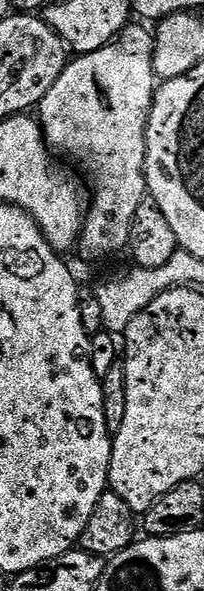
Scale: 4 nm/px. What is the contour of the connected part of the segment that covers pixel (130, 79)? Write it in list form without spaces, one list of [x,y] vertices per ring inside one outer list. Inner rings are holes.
[[[128,24],[112,42],[105,44],[105,48],[72,57],[65,72],[57,76],[57,84],[45,92],[37,107],[37,121],[43,128],[48,147],[55,152],[60,150],[79,162],[91,181],[89,209],[77,243],[77,254],[83,258],[107,258],[110,254],[124,253],[129,244],[129,232],[133,228],[133,216],[137,216],[141,200],[148,197],[145,164],[147,117],[151,114],[151,101],[157,89],[157,63],[152,31],[135,25]]]

